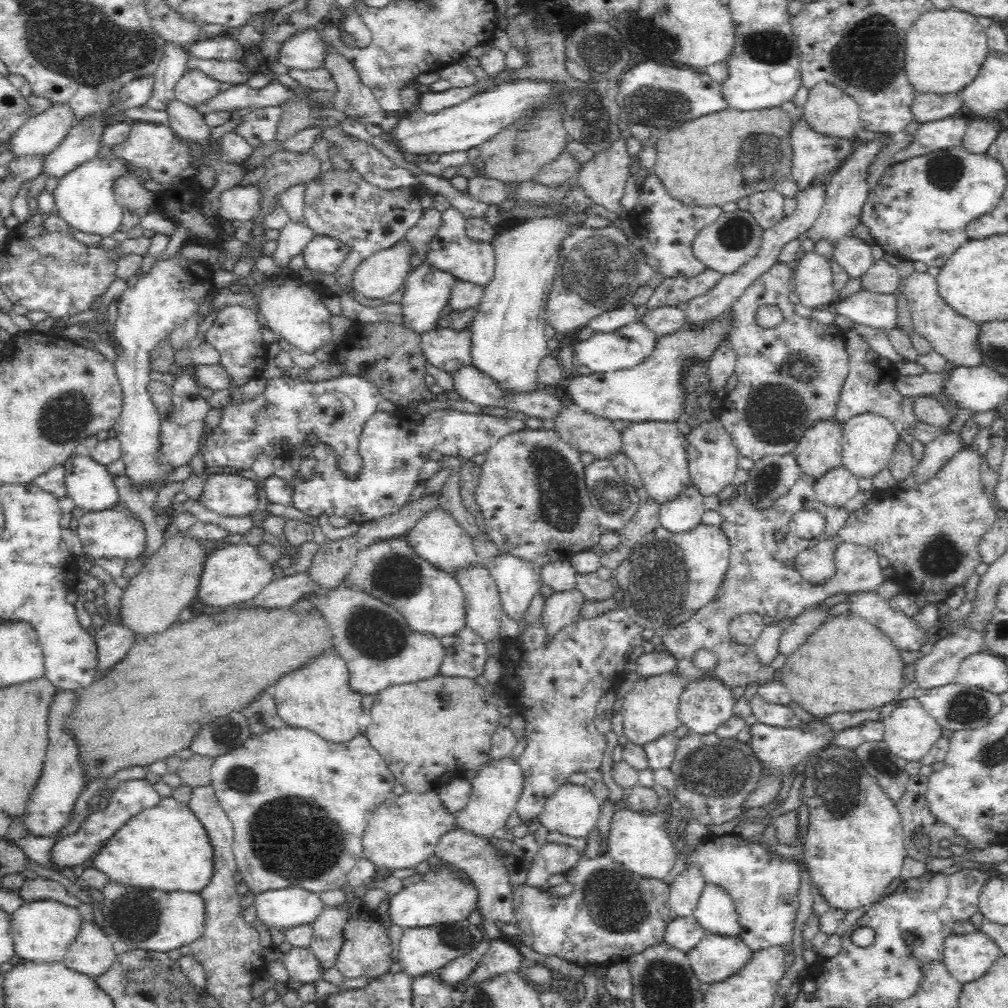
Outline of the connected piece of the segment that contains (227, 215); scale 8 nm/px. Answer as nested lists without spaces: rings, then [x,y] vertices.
[[[257,185],[234,186],[220,193],[218,217],[226,221],[250,221],[259,209]]]

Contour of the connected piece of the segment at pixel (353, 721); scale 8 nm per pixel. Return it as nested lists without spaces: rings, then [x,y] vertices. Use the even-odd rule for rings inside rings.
[[[332,646],[328,650],[316,653],[314,658],[304,661],[296,670],[288,674],[282,674],[276,682],[276,702],[278,702],[278,714],[286,725],[294,725],[310,729],[330,741],[347,741],[356,735],[365,735],[366,729],[372,724],[371,713],[362,709],[362,696],[354,692],[349,685],[348,669],[345,660],[335,651]]]

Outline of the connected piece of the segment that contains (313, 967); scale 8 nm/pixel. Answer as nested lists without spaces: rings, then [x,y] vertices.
[[[292,947],[289,952],[283,955],[281,960],[290,979],[301,983],[314,983],[322,979],[318,961],[310,948]]]

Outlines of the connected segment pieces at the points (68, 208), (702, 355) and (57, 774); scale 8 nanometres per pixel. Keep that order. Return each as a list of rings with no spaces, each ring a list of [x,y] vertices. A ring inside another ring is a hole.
[[[96,155],[92,160],[87,160],[84,164],[81,164],[80,167],[70,170],[70,172],[67,172],[62,178],[60,178],[57,187],[53,191],[56,206],[55,212],[78,231],[106,237],[110,236],[118,230],[123,218],[123,210],[118,206],[114,196],[114,184],[116,184],[116,180],[126,178],[126,176],[139,178],[141,175],[145,174],[141,172],[139,168],[136,168],[134,163],[131,163],[130,160],[122,159],[122,156]]]
[[[724,311],[719,317],[712,317],[703,323],[684,324],[673,333],[655,336],[655,345],[652,352],[640,363],[632,368],[625,368],[609,373],[592,373],[590,376],[573,375],[567,378],[567,394],[572,396],[574,405],[595,416],[606,418],[610,421],[622,420],[628,423],[649,421],[674,421],[684,418],[686,411],[686,389],[684,389],[684,376],[688,372],[688,366],[694,364],[707,364],[714,356],[714,352],[726,342],[730,332],[734,330],[734,315],[732,311]]]
[[[58,690],[48,714],[48,748],[45,761],[36,781],[31,788],[23,813],[20,814],[22,826],[26,828],[28,836],[62,836],[62,828],[71,820],[76,800],[84,788],[82,778],[83,770],[77,757],[77,746],[67,736],[63,728],[63,716],[71,709],[71,704],[76,700],[77,692],[64,693]]]

